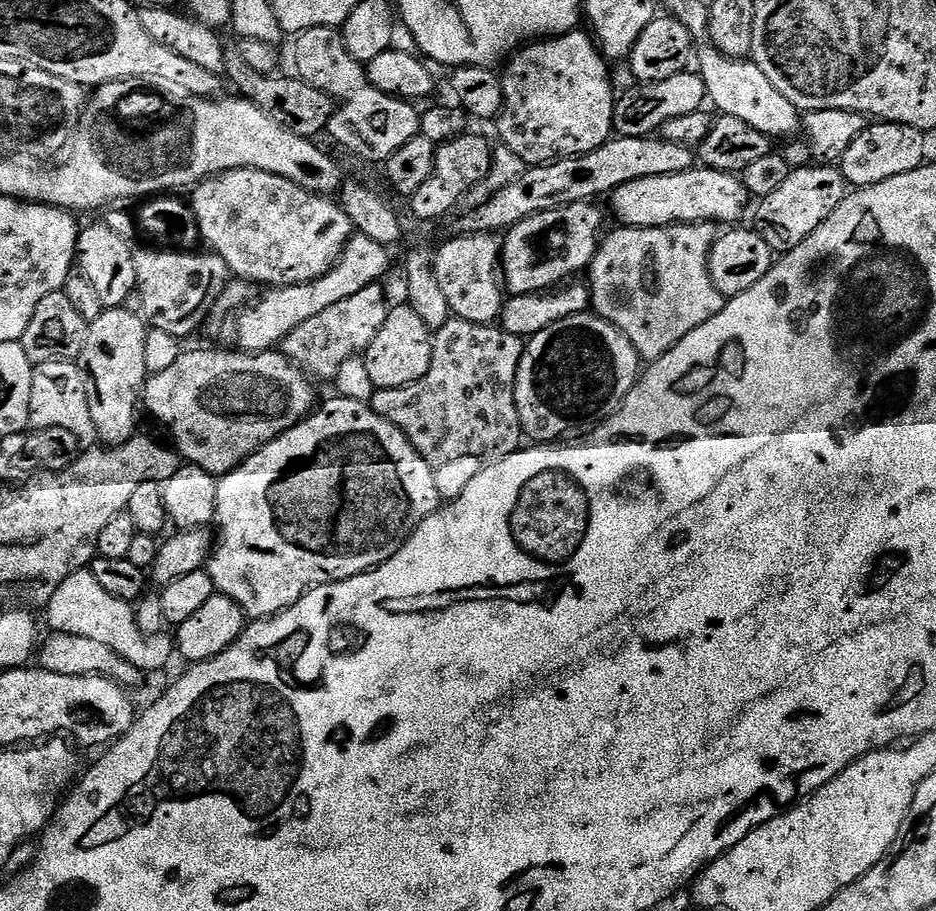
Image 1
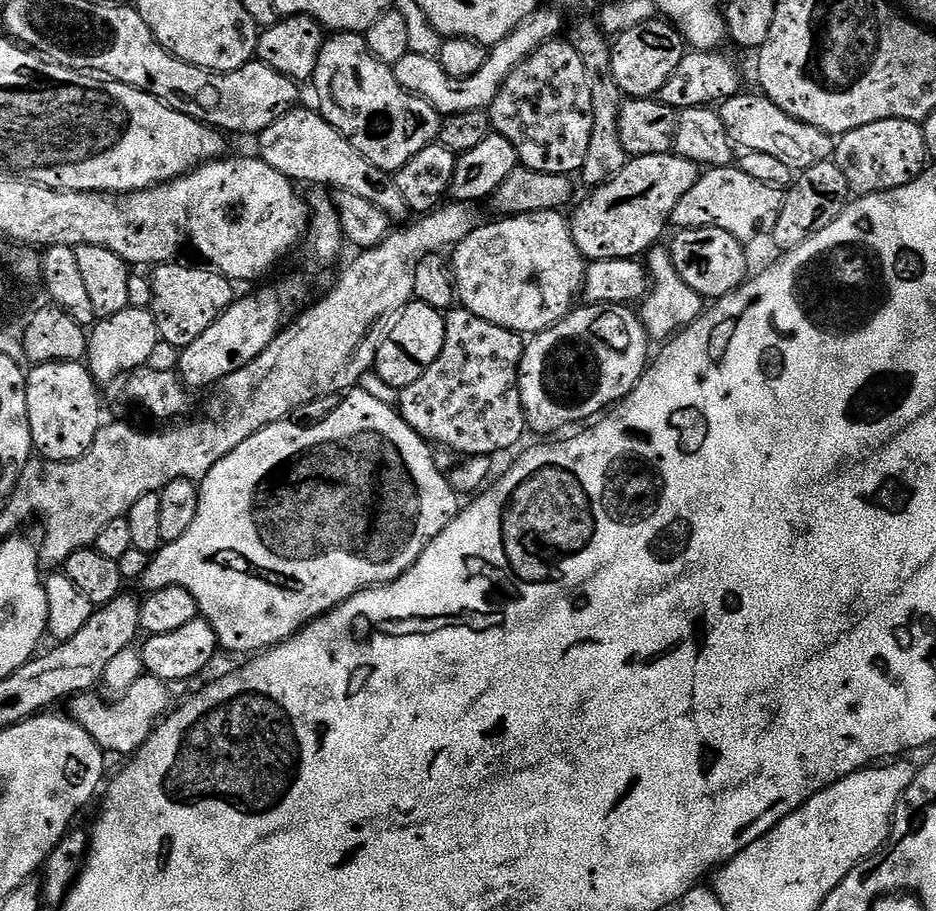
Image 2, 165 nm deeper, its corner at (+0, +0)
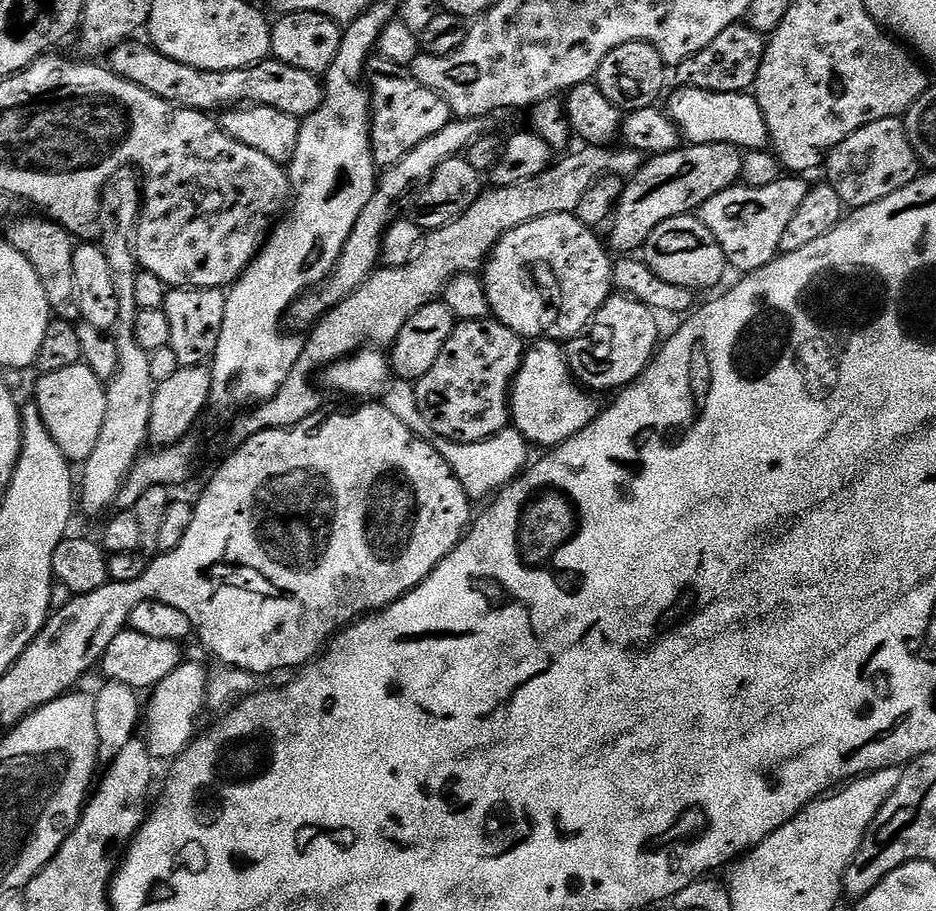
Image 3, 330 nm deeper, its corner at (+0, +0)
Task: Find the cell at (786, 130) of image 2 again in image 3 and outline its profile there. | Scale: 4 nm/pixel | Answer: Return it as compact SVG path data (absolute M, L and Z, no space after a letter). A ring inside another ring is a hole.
M697 88L675 89L666 111L680 128L689 145L732 144L741 150L764 150L769 147L768 127L755 95L748 92L711 92Z

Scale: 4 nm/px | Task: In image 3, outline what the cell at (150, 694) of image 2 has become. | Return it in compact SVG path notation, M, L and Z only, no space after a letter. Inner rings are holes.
M182 662L162 682L151 689L152 701L146 704L146 747L157 761L168 760L180 755L197 735L196 719L204 712L209 673L204 673L203 663Z

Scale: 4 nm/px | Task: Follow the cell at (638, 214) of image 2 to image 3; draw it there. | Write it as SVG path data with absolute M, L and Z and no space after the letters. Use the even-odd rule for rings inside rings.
M732 144L681 146L673 152L645 159L644 165L625 183L624 193L612 212L606 235L611 251L632 254L635 248L636 251L643 249L650 234L666 218L695 213L714 194L733 187L740 180L743 161L741 149Z

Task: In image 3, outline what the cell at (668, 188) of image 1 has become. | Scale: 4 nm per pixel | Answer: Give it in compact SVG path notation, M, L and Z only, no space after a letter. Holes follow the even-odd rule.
M781 178L778 182L770 182L770 186L761 188L745 188L743 186L733 186L714 194L714 198L706 201L698 209L698 219L718 238L718 246L722 246L722 254L729 265L737 268L737 273L747 274L766 266L775 260L780 252L782 234L786 230L786 225L790 218L794 218L798 206L802 206L802 198L806 198L810 184L804 178Z

